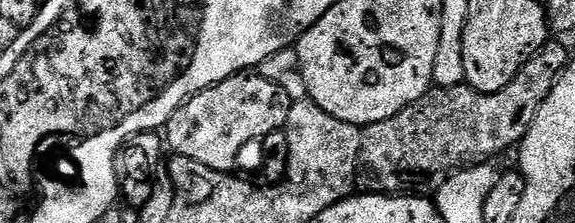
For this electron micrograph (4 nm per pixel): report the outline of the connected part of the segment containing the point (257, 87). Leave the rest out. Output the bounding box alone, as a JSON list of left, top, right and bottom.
[165,72,291,174]

